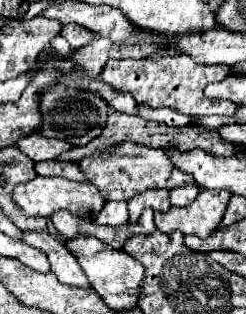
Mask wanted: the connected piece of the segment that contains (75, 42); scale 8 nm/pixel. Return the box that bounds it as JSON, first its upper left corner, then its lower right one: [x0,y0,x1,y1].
[62,24,94,50]

